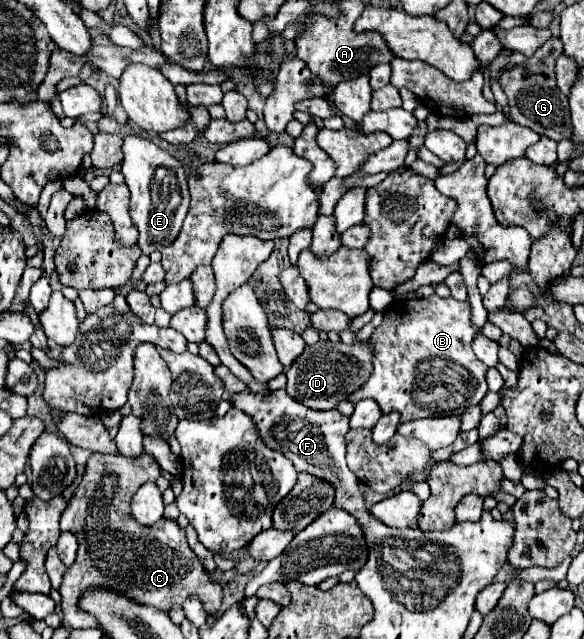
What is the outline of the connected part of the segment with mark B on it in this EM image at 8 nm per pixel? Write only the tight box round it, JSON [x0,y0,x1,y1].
[348,295,488,421]

